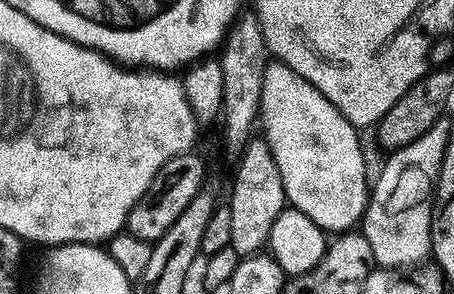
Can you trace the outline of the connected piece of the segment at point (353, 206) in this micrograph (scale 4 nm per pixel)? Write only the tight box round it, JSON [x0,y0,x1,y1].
[259,63,371,234]

